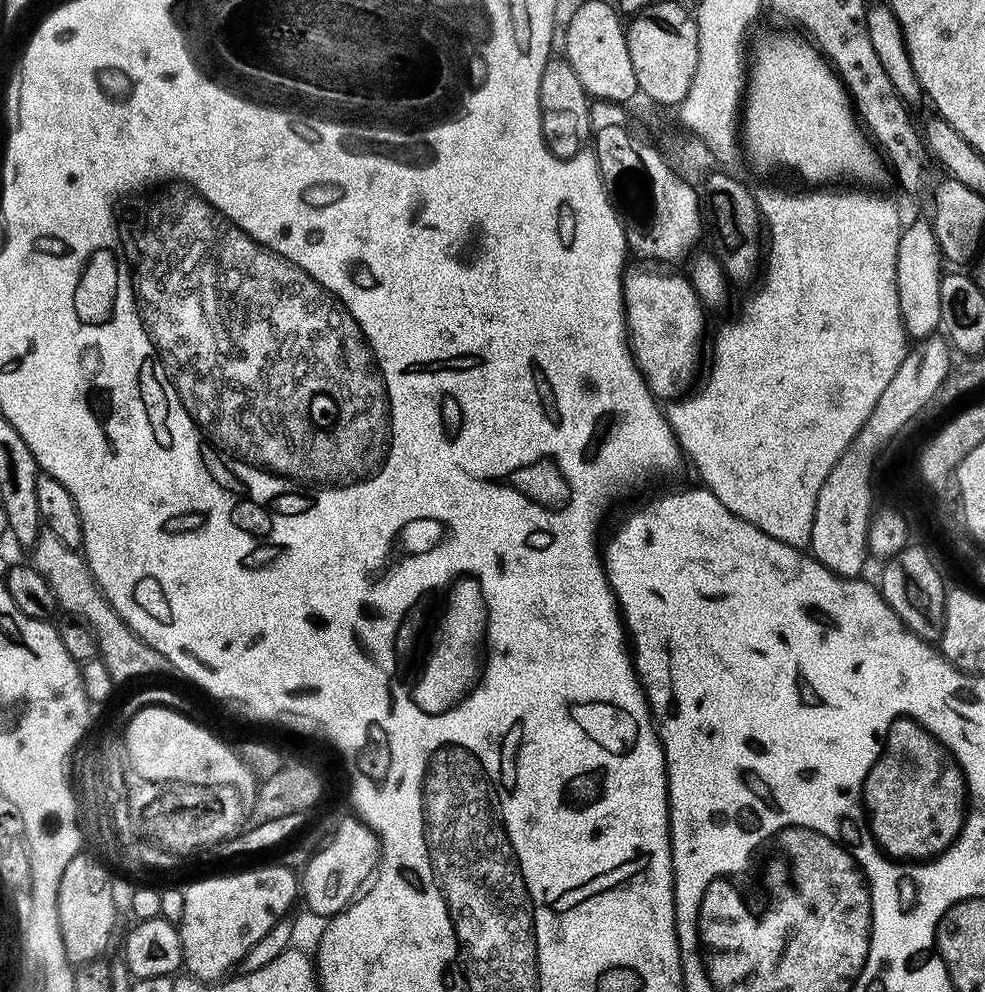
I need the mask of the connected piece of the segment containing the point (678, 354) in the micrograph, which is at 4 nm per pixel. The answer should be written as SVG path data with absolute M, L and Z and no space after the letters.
M629 267L625 271L624 317L628 323L632 356L636 359L636 369L644 376L646 386L657 400L661 402L679 400L697 383L696 371L700 368L700 347L704 344L704 315L706 309L696 297L687 275L663 272L660 268Z

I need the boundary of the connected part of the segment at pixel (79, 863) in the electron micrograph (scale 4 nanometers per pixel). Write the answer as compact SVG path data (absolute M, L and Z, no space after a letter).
M82 850L70 858L66 870L62 870L58 886L58 922L62 942L69 961L76 966L101 959L116 928L116 896L112 893L112 876L99 864L101 861L92 856L87 856L87 851Z

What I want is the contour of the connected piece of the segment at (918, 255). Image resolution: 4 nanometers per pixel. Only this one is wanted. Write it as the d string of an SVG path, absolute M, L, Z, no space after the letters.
M927 219L916 220L900 233L897 250L897 298L904 331L909 337L928 338L941 327L942 297L940 279L942 277L942 257L934 230Z

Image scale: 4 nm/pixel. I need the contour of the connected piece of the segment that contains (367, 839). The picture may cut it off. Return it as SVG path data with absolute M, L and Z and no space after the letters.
M345 815L328 846L305 864L300 876L300 892L307 908L321 920L336 916L359 895L361 889L373 879L380 862L380 839L363 820Z

